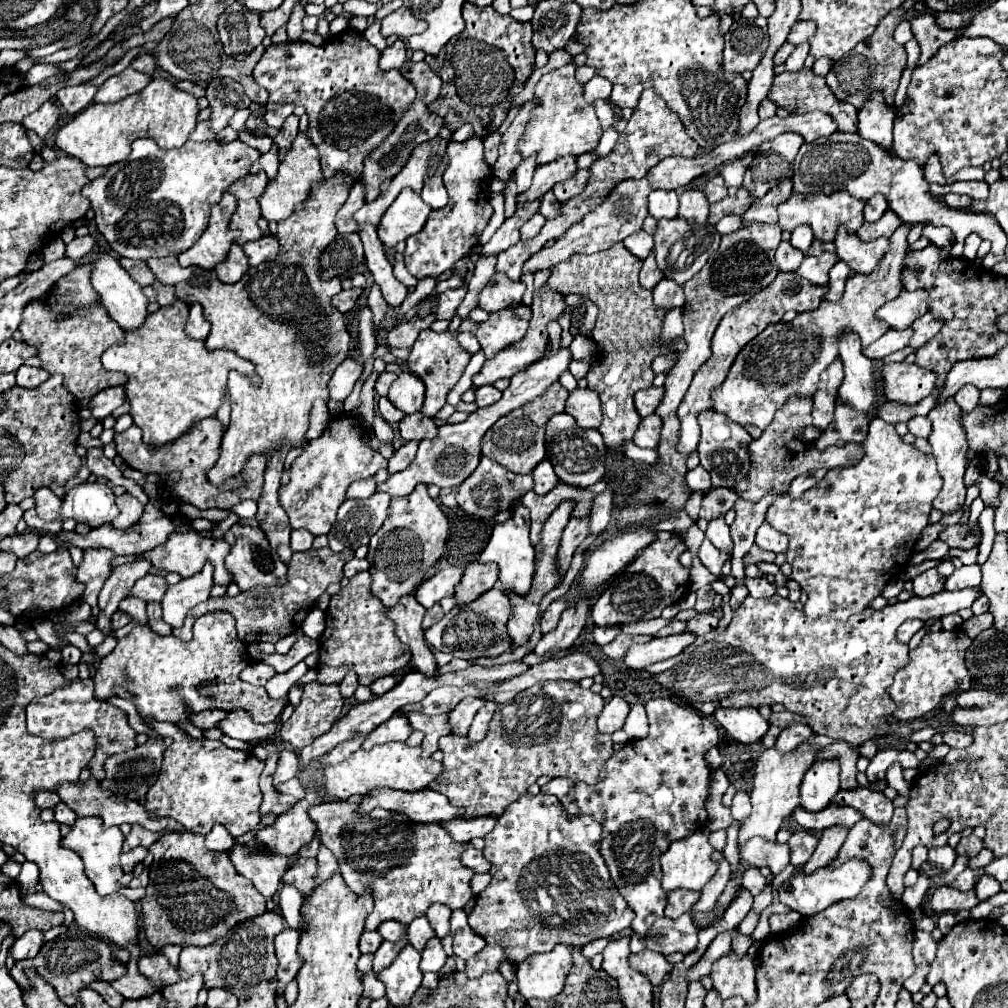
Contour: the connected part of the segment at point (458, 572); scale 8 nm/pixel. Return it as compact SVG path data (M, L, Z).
M453 565L445 567L437 571L433 577L429 577L427 581L423 581L415 591L415 597L423 607L429 609L435 603L439 603L443 597L453 595L453 587L461 581L461 577L463 577L461 567L453 567Z

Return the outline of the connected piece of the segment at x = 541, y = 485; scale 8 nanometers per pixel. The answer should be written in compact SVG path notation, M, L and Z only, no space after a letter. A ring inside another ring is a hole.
M543 459L535 469L533 469L533 491L539 495L549 493L557 485L557 475L547 459Z

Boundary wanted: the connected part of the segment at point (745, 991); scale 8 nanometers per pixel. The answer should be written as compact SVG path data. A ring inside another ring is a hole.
M731 951L729 955L717 959L713 963L713 987L719 991L719 995L723 999L729 999L729 997L743 997L747 1003L755 1003L757 999L757 989L755 989L755 965L753 965L753 959L749 955L745 957L739 957L735 951Z

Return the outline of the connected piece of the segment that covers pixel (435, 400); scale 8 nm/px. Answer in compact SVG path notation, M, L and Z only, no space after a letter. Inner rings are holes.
M425 329L419 333L415 345L411 347L411 353L407 357L407 369L411 373L415 373L417 377L423 379L427 393L425 393L425 403L421 413L425 413L427 417L435 417L435 413L445 405L445 397L447 393L455 387L455 383L461 379L461 373L465 371L467 363L471 359L471 353L465 351L455 337L451 337L449 331L445 333L435 333L431 329Z

